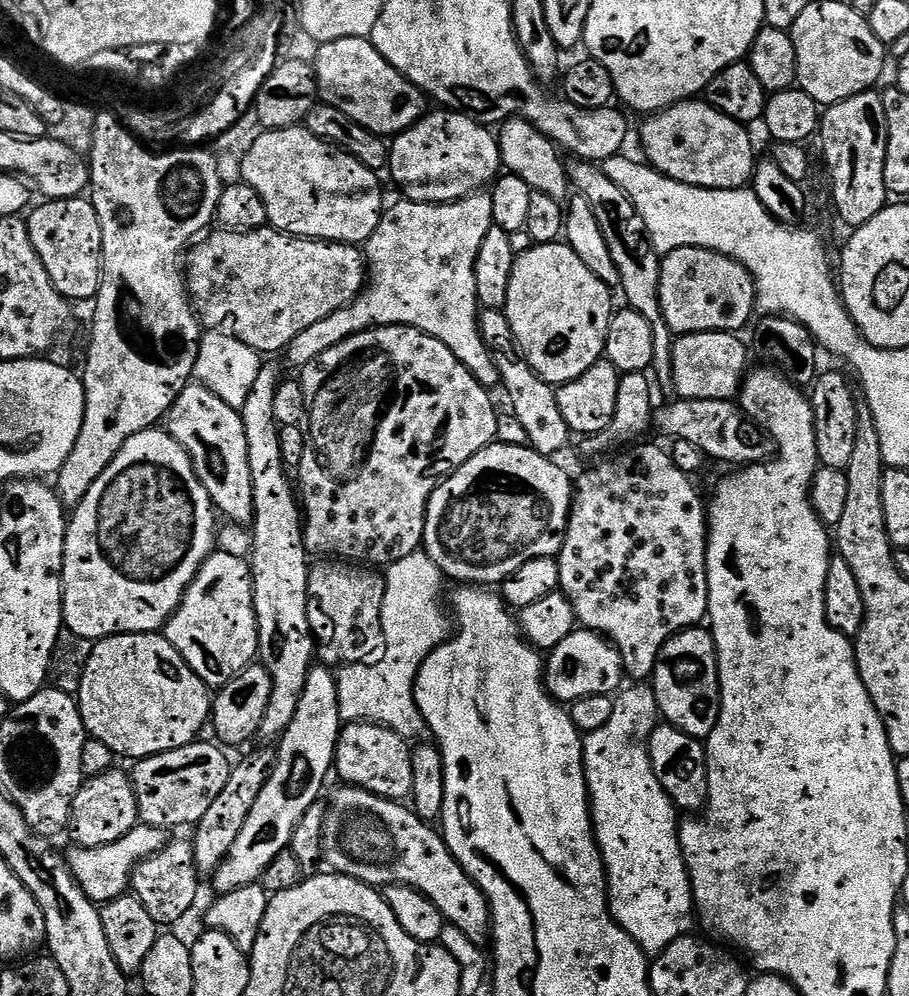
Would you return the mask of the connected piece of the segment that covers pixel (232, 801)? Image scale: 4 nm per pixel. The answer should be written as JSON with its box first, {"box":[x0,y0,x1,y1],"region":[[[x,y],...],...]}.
{"box":[191,751,274,877],"region":[[[269,751],[256,752],[253,756],[246,757],[241,764],[236,762],[231,765],[231,772],[226,786],[222,789],[222,794],[215,798],[214,804],[194,825],[196,836],[191,837],[191,842],[196,870],[201,877],[211,877],[226,858],[226,854],[230,854],[230,846],[234,846],[234,841],[238,838],[238,833],[242,831],[242,825],[246,822],[246,817],[250,815],[250,809],[254,806],[254,801],[258,799],[258,794],[262,794],[262,786],[266,786],[268,776],[272,773],[273,763],[274,756]]]}

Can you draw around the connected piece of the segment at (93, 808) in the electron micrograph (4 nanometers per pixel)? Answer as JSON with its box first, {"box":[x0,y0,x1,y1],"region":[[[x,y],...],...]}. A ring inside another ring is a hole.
{"box":[70,770,140,848],"region":[[[109,770],[97,776],[89,776],[72,803],[70,833],[73,845],[81,848],[97,848],[110,842],[118,842],[130,830],[136,827],[140,816],[136,809],[135,790],[132,778],[127,771]]]}

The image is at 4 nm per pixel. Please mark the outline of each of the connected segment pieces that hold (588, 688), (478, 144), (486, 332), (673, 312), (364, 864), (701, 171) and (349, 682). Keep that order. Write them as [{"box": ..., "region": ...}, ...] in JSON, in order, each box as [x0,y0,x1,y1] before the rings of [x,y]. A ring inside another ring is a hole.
[{"box":[544,632,626,706],"region":[[[572,632],[547,653],[544,686],[553,700],[558,700],[565,706],[571,706],[576,700],[592,695],[611,697],[621,691],[625,683],[623,680],[626,680],[626,673],[622,654],[610,643],[607,636],[600,636],[596,632]]]},{"box":[387,110,501,204],"region":[[[451,110],[429,111],[391,141],[387,171],[407,199],[450,204],[487,189],[501,175],[500,141],[479,120]]]},{"box":[479,308,570,458],"region":[[[490,308],[479,313],[482,342],[490,350],[494,362],[498,366],[498,374],[502,388],[508,391],[508,400],[512,403],[515,423],[526,429],[531,447],[543,456],[552,458],[568,444],[570,433],[566,426],[566,418],[562,418],[562,410],[558,410],[556,388],[548,384],[528,365],[527,360],[518,351],[510,330],[508,315],[498,308]]]},{"box":[660,248,758,337],"region":[[[679,248],[660,262],[660,305],[668,329],[677,337],[695,332],[739,333],[758,308],[756,277],[728,256],[705,248]]]},{"box":[322,786,492,946],"region":[[[340,786],[327,801],[328,813],[324,819],[324,850],[322,860],[331,871],[361,880],[364,884],[387,886],[390,884],[405,884],[430,898],[438,910],[442,910],[445,921],[456,928],[465,938],[477,946],[489,943],[492,935],[492,911],[484,891],[466,874],[464,867],[454,858],[448,849],[443,835],[436,832],[435,827],[421,820],[411,807],[395,800],[383,800],[365,788],[355,786]]]},{"box":[640,99,758,190],"region":[[[703,99],[681,100],[679,104],[672,104],[663,112],[649,115],[645,120],[648,121],[640,128],[640,144],[648,155],[647,163],[663,176],[690,186],[718,190],[743,188],[751,181],[758,163],[756,148],[752,145],[751,134],[748,133],[751,131],[734,118],[722,114]]]},{"box":[336,551,450,738],"region":[[[424,551],[406,554],[398,562],[387,565],[385,580],[385,600],[382,602],[381,629],[385,636],[385,646],[382,655],[370,666],[360,666],[353,669],[348,666],[341,667],[336,677],[338,686],[338,710],[340,719],[344,724],[381,724],[384,728],[394,730],[399,736],[413,738],[421,731],[425,731],[426,725],[422,714],[416,705],[416,675],[426,662],[426,658],[450,636],[450,620],[444,617],[446,612],[446,600],[440,595],[444,592],[446,577]]]}]

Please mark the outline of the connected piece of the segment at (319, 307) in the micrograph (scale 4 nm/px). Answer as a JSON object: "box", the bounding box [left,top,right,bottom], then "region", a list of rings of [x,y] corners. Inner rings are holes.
{"box":[186,226,366,353],"region":[[[265,226],[253,232],[215,231],[207,233],[208,240],[201,239],[199,242],[193,243],[186,256],[186,283],[192,307],[195,308],[201,325],[207,331],[230,334],[234,338],[238,338],[238,342],[246,342],[246,346],[250,346],[258,353],[283,353],[292,340],[298,338],[298,334],[302,334],[302,330],[306,330],[306,326],[314,326],[314,322],[322,322],[322,318],[334,314],[339,308],[345,308],[366,287],[366,256],[359,247],[350,244],[333,244],[327,240],[305,240],[302,236],[290,236],[287,232],[278,232],[271,226]]]}

